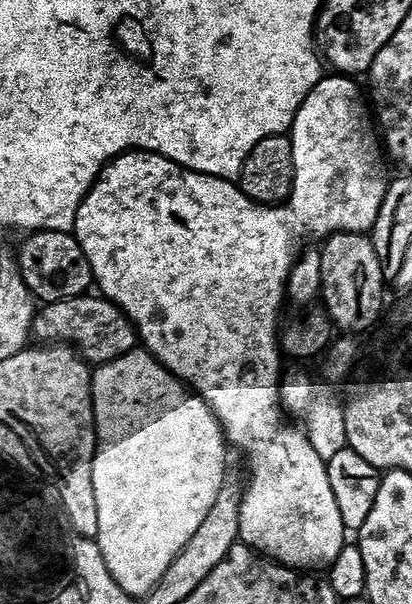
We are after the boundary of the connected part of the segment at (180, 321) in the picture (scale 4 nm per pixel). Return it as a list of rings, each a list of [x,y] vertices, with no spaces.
[[[325,73],[318,83],[303,97],[303,105],[293,118],[292,130],[297,131],[293,144],[293,188],[288,199],[280,205],[257,203],[241,192],[240,186],[232,179],[220,179],[207,173],[192,171],[189,167],[180,167],[166,155],[158,155],[155,151],[130,149],[122,155],[116,155],[98,171],[96,179],[89,187],[89,192],[83,201],[77,205],[75,221],[71,234],[77,238],[87,261],[91,265],[93,283],[96,290],[105,298],[110,299],[133,323],[137,330],[137,338],[144,350],[150,351],[160,363],[182,383],[188,385],[201,396],[201,400],[215,413],[221,422],[221,432],[226,440],[233,443],[241,451],[253,455],[253,476],[249,483],[244,484],[239,507],[239,529],[237,538],[240,542],[252,547],[275,563],[282,563],[284,567],[294,568],[302,573],[317,573],[320,569],[327,569],[339,557],[339,549],[343,549],[347,542],[347,532],[343,525],[343,517],[339,517],[339,505],[335,505],[335,493],[331,493],[331,481],[327,481],[326,460],[319,457],[314,440],[309,439],[297,427],[285,423],[281,405],[281,362],[283,356],[279,346],[279,320],[281,315],[281,299],[286,298],[285,282],[293,268],[303,244],[305,235],[314,235],[317,241],[326,236],[334,235],[336,231],[372,232],[375,217],[379,217],[379,205],[383,205],[383,197],[387,186],[383,147],[379,142],[379,131],[375,126],[374,116],[371,114],[370,104],[366,96],[357,88],[358,80],[340,73]]]

